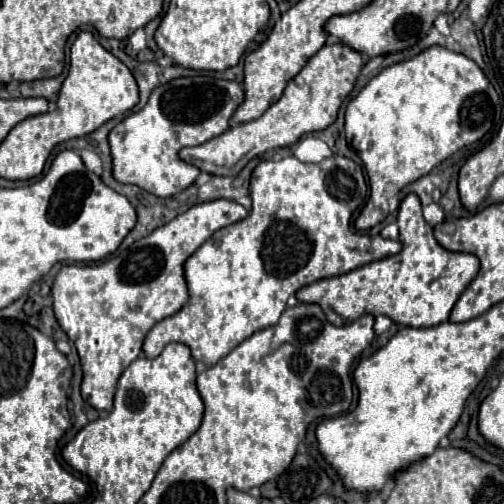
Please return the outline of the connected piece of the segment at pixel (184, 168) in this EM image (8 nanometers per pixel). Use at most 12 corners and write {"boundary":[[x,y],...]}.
{"boundary":[[240,83],[156,87],[108,135],[114,179],[174,197],[200,169],[180,149],[222,135]]}

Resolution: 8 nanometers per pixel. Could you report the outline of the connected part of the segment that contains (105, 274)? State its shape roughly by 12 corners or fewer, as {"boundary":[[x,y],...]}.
{"boundary":[[190,207],[98,265],[64,265],[54,315],[82,397],[110,411],[146,333],[188,301],[184,261],[248,215]]}

